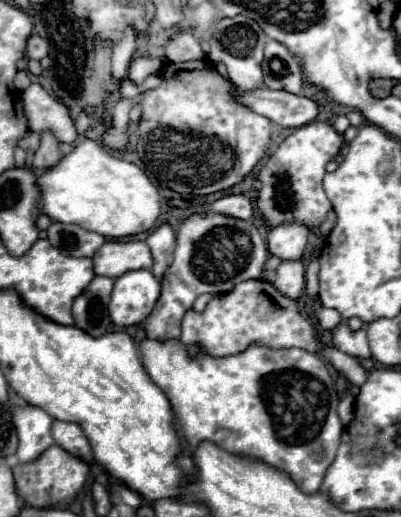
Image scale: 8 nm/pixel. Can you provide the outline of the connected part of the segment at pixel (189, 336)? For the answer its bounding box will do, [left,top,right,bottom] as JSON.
[182,280,322,358]

